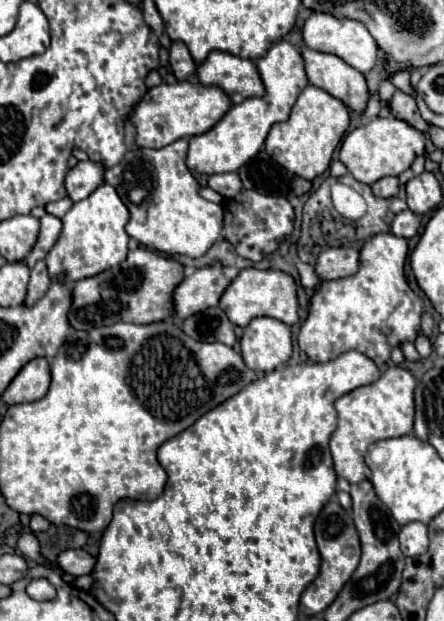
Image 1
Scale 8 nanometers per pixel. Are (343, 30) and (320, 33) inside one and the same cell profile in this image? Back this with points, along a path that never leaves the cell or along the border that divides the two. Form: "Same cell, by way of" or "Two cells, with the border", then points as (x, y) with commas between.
Same cell, by way of (325, 38)

